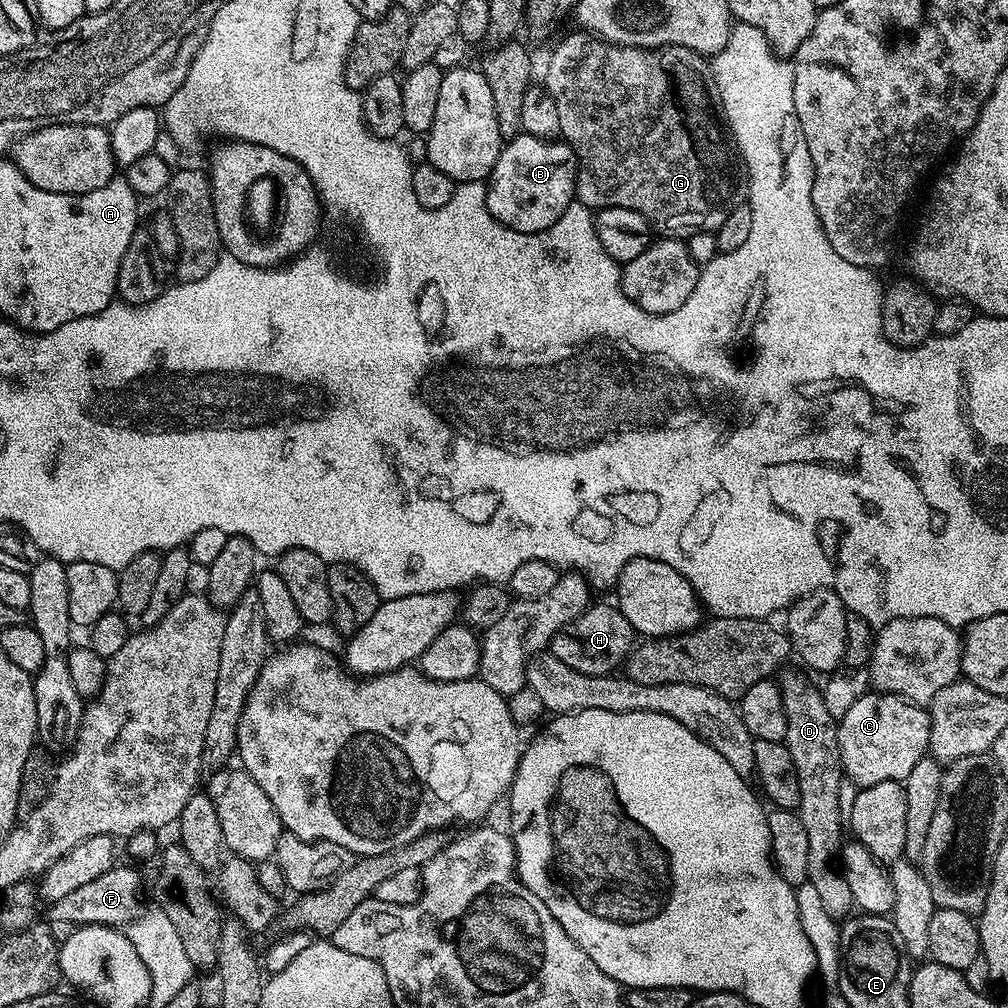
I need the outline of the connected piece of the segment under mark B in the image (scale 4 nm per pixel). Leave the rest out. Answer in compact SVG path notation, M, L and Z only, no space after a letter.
M523 134L509 139L501 147L500 157L494 166L492 175L486 181L488 190L488 209L490 214L500 224L512 228L516 232L541 232L558 218L562 218L576 195L576 155L572 153L572 147L556 140L539 140L533 136Z

